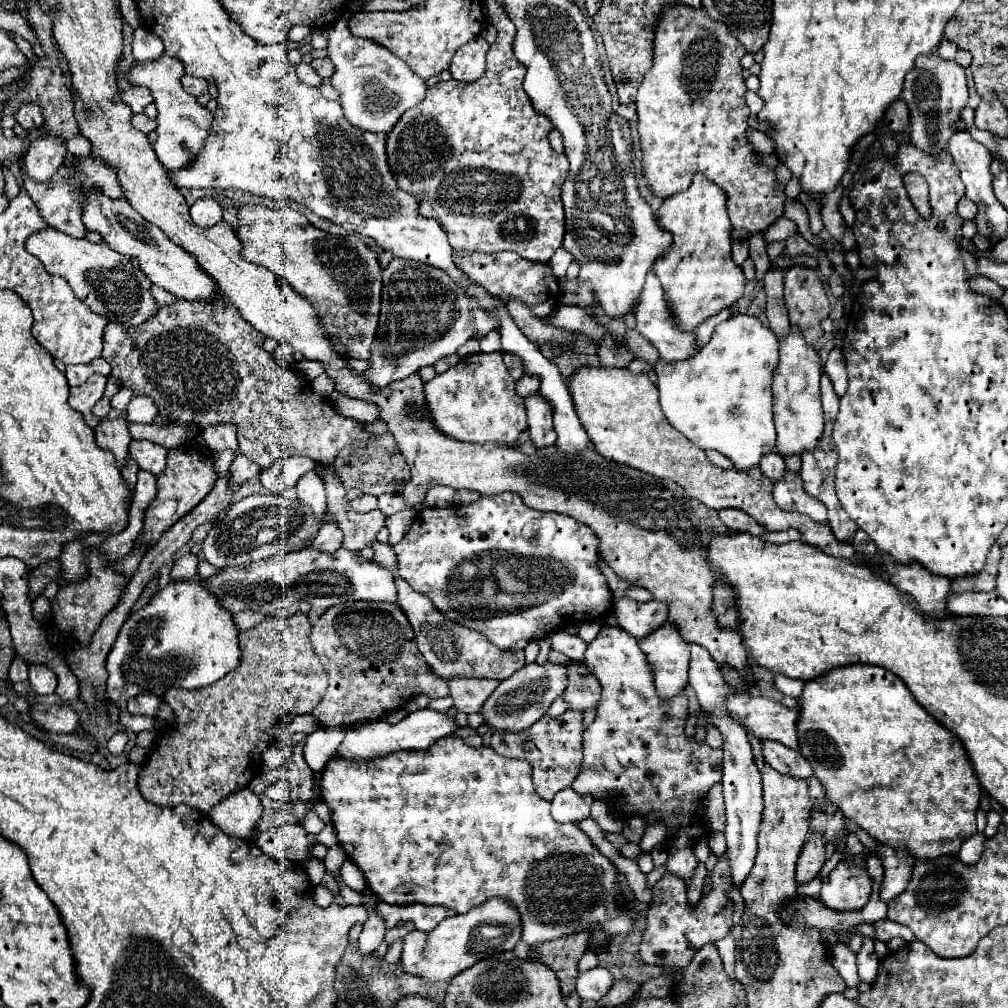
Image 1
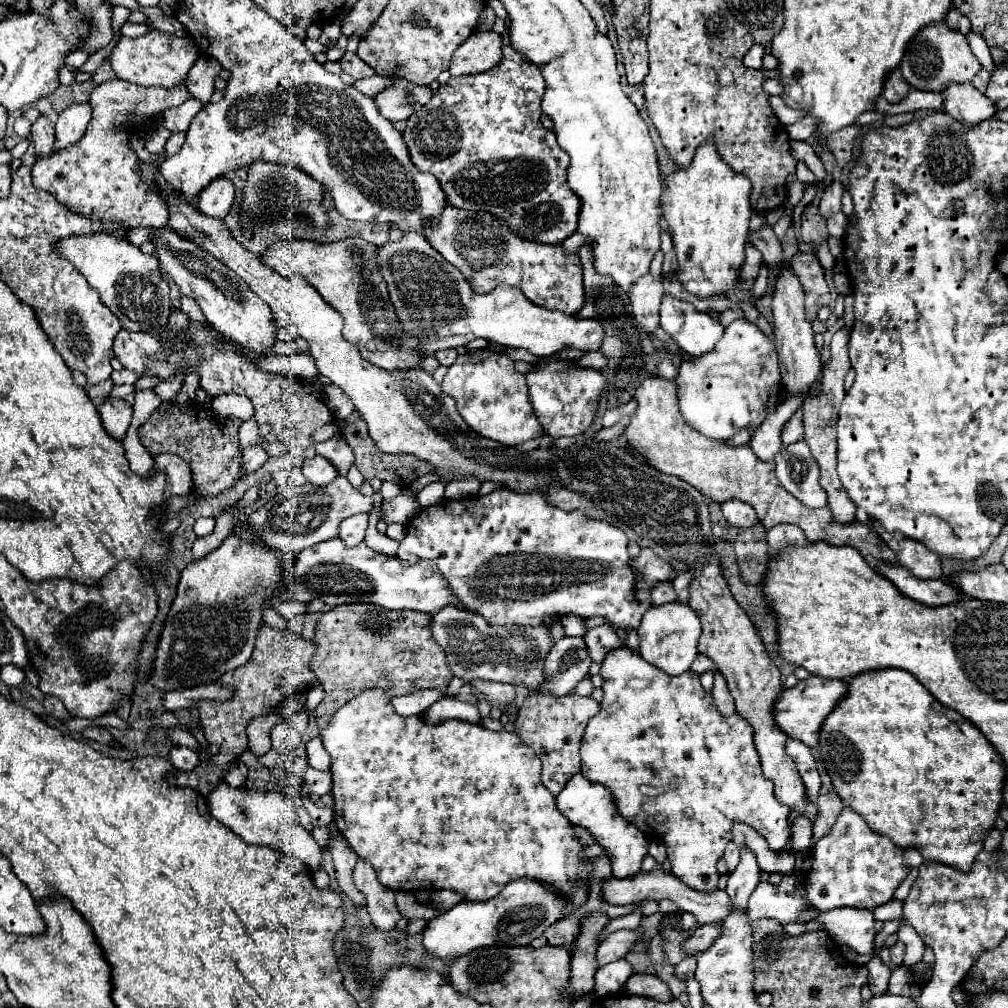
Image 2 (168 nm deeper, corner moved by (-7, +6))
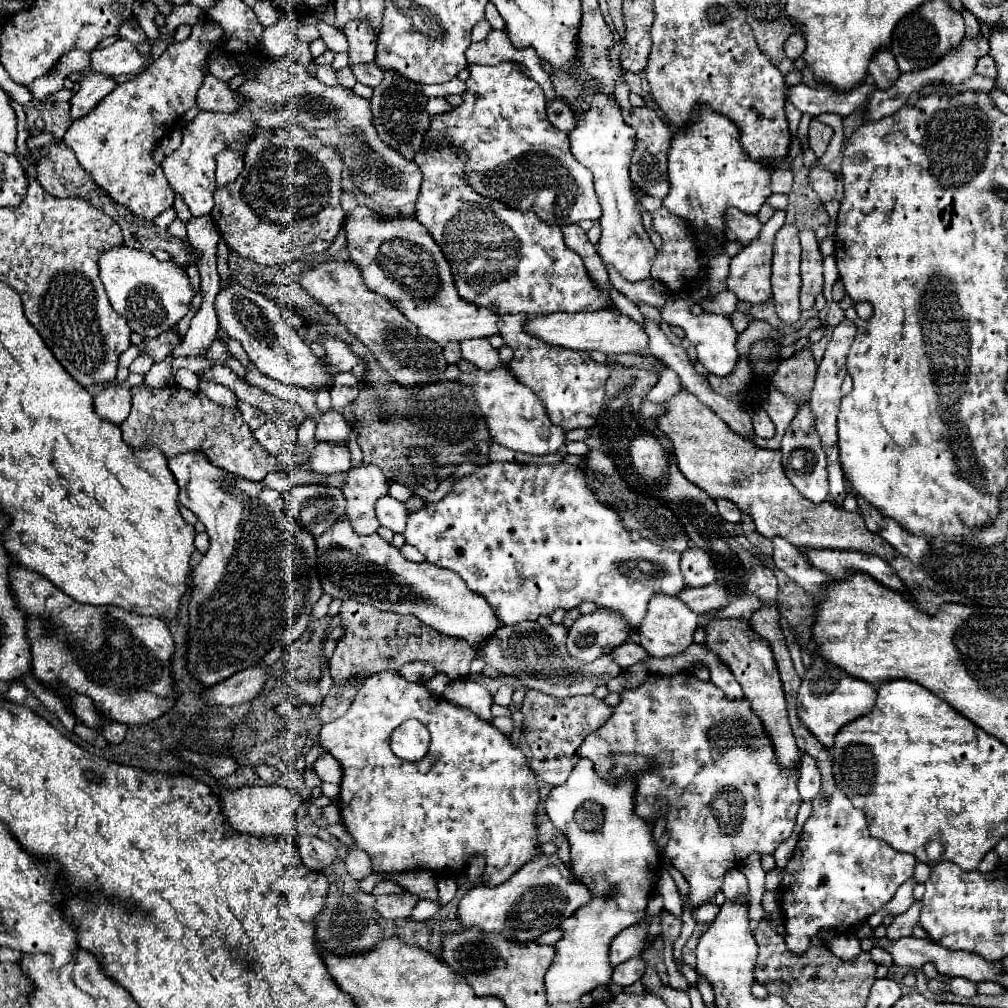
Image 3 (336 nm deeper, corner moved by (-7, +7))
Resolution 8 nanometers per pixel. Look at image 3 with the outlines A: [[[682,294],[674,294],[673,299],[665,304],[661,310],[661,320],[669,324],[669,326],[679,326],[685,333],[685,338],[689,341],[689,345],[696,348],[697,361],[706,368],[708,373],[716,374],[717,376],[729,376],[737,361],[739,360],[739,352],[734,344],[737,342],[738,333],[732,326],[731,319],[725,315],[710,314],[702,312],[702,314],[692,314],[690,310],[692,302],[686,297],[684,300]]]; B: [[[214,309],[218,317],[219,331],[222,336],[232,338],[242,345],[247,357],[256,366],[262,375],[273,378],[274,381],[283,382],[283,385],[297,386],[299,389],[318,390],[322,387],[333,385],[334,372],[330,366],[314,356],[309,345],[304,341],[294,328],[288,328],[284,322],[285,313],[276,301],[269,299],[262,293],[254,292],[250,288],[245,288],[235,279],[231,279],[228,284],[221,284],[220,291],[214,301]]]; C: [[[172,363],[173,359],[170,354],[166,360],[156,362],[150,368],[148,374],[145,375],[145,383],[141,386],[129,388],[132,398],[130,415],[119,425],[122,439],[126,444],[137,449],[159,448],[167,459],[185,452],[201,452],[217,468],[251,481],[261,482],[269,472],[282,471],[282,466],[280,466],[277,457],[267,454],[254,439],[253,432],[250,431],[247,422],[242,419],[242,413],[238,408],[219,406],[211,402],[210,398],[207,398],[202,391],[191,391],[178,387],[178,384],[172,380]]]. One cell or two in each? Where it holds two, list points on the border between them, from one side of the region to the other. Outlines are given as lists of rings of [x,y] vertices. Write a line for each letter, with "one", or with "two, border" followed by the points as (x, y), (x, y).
A: one
B: one
C: two, border (172, 381), (159, 389), (151, 389), (145, 382)

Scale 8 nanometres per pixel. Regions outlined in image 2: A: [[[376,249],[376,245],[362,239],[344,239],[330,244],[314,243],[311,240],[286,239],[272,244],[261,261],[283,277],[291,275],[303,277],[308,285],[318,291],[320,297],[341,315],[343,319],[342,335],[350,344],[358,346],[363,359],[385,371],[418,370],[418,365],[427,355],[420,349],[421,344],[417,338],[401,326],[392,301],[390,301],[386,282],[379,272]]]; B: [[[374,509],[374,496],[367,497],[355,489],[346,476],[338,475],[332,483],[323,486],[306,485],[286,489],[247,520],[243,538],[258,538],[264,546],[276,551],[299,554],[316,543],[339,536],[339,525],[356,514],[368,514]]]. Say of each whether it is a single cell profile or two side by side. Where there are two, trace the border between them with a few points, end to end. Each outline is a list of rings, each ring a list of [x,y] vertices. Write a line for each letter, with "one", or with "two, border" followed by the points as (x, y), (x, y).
A: one
B: one

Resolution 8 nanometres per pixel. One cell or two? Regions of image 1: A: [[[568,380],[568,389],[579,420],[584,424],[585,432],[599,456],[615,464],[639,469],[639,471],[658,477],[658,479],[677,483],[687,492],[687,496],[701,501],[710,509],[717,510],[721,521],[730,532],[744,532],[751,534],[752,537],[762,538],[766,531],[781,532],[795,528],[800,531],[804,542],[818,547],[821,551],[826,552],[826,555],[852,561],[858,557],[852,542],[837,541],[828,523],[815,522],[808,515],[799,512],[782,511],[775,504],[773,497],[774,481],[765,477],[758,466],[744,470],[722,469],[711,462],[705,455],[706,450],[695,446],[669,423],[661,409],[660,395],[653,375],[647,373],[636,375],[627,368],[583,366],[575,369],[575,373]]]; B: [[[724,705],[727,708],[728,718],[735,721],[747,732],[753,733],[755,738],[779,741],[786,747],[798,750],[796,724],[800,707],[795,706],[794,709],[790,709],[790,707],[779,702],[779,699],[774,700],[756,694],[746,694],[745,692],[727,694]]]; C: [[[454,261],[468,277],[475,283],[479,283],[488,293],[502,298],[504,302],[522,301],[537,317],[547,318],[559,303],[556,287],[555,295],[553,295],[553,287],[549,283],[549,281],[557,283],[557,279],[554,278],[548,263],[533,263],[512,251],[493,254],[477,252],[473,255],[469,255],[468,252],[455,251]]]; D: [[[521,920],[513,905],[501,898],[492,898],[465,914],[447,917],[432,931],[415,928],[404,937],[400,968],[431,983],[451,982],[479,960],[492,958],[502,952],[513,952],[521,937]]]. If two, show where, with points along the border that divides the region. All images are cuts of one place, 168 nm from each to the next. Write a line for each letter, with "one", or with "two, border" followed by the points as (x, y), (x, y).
A: two, border (718, 512), (722, 508), (727, 507), (739, 508), (754, 518), (766, 530)
B: one
C: one
D: one

